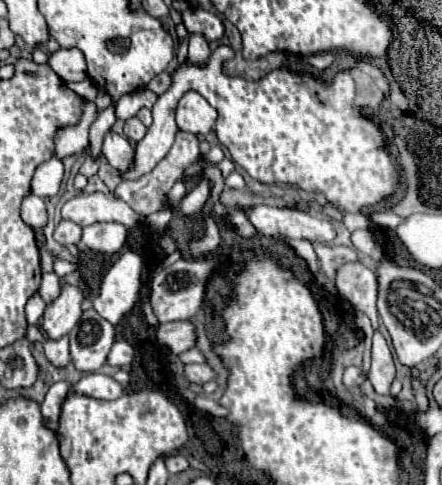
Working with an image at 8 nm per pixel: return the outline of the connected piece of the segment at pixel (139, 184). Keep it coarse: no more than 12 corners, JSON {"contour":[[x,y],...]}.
{"contour":[[178,131],[172,151],[114,195],[136,213],[162,205],[182,171],[200,159],[194,133]]}

